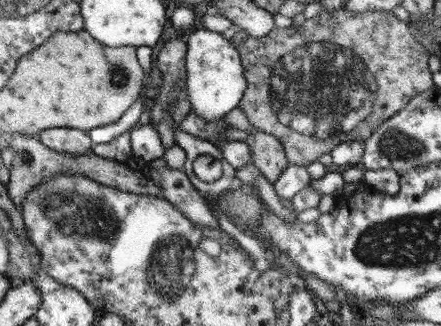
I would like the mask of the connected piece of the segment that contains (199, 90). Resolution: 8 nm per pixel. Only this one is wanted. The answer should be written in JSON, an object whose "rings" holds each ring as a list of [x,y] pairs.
{"rings":[[[197,26],[185,41],[184,69],[185,97],[196,117],[200,117],[202,121],[214,121],[237,107],[244,93],[246,81],[240,57],[231,40],[222,37],[221,33]]]}

